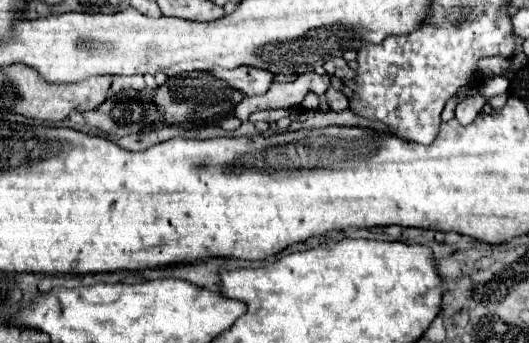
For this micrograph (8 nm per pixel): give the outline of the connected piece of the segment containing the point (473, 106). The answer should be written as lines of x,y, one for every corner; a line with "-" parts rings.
475,94
475,96
465,98
463,102
457,104
455,116
457,116
457,120
459,120
461,124
471,124
485,104
487,104
487,98
483,98
481,94

